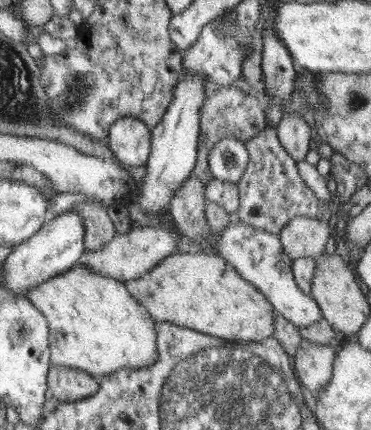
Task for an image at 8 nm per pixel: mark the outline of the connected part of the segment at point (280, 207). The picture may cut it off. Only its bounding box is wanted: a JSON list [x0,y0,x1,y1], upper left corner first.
[236,127,331,234]

